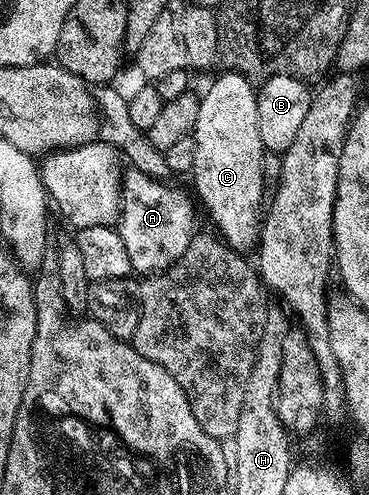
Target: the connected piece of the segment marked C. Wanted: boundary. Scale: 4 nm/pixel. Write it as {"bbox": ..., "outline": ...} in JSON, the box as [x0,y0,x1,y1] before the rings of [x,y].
{"bbox":[191,70,263,248],"outline":[[[232,70],[222,76],[201,96],[197,121],[193,127],[195,166],[191,173],[197,196],[205,203],[211,219],[233,248],[249,248],[258,243],[259,221],[263,216],[261,191],[261,139],[254,85],[246,76]]]}

